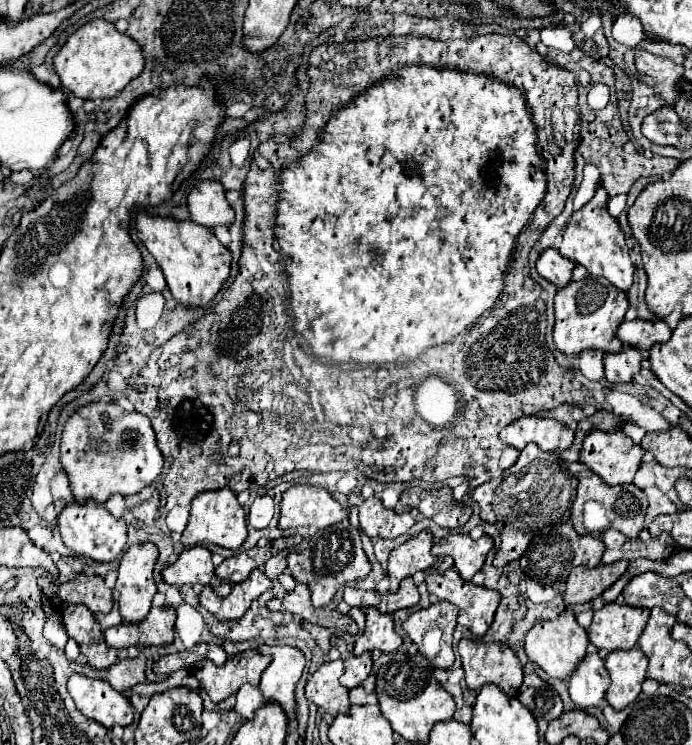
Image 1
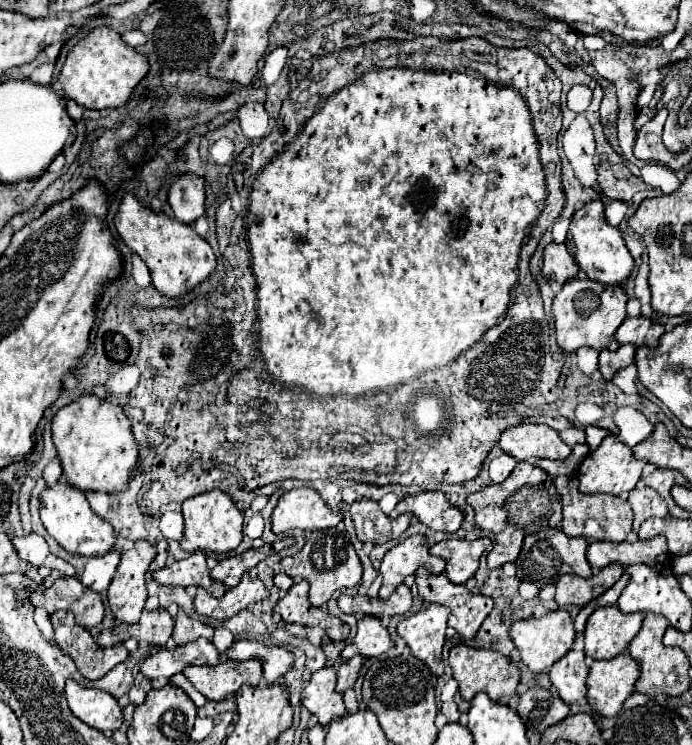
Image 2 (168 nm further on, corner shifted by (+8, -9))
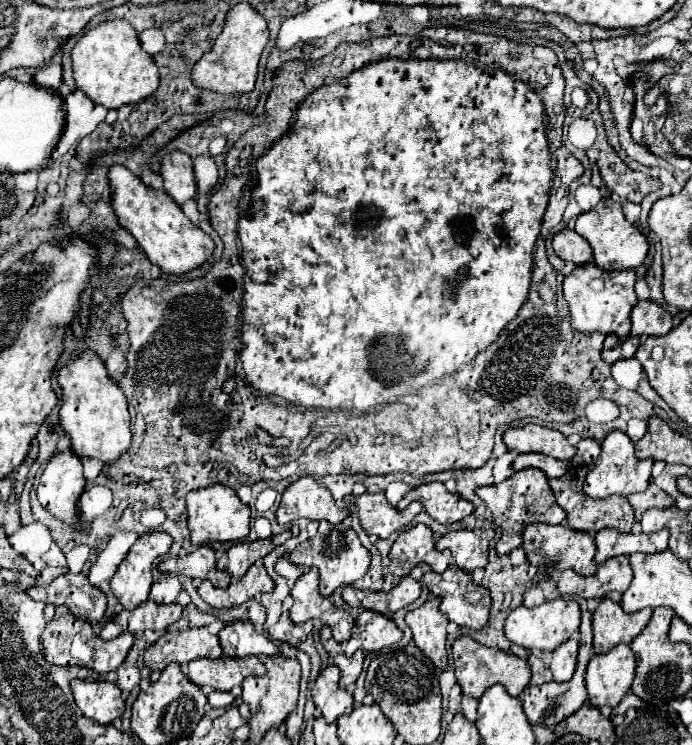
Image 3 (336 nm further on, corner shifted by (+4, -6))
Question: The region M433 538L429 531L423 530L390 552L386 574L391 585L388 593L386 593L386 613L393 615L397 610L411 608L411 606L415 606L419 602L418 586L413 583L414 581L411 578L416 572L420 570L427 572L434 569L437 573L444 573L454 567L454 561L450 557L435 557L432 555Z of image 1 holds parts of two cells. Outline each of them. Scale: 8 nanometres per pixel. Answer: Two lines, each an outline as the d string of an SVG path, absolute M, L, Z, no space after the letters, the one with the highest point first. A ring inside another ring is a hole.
M423 530L390 552L386 568L391 582L388 593L397 592L404 578L411 577L420 570L427 572L434 569L437 573L444 573L454 567L454 561L450 557L432 555L433 538L429 531Z
M411 577L404 578L397 592L386 593L386 613L393 615L397 610L411 608L419 602L418 586L413 582Z

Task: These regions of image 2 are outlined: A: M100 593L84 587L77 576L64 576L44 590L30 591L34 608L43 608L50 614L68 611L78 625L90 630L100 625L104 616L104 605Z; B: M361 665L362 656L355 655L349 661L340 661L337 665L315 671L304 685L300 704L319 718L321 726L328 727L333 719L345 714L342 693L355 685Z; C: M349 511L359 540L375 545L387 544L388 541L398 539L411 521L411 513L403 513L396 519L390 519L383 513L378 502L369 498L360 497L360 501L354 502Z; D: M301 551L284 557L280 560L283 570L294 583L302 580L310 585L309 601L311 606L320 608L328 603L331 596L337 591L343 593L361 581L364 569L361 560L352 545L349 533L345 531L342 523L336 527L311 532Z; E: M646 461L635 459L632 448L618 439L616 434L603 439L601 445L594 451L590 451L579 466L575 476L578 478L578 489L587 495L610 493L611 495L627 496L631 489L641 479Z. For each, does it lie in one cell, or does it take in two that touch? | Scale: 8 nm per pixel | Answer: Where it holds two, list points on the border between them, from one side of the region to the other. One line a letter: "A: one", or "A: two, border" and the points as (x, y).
A: one
B: two, border (335, 665), (335, 688), (341, 693)
C: one
D: one
E: one

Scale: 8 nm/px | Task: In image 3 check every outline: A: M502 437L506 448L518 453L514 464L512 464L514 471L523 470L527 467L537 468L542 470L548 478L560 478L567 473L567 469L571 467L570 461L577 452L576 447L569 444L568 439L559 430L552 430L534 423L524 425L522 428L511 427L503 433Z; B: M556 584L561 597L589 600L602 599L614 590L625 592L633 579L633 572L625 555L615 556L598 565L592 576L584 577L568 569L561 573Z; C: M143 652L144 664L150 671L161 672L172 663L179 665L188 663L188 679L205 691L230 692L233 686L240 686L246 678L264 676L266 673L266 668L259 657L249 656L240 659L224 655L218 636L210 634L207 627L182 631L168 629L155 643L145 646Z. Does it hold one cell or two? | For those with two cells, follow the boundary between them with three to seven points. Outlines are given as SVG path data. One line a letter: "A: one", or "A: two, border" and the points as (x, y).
A: two, border (518, 454), (522, 452), (539, 452), (557, 459), (567, 459), (569, 461)
B: one
C: two, border (224, 656), (215, 658), (197, 657), (187, 662)

